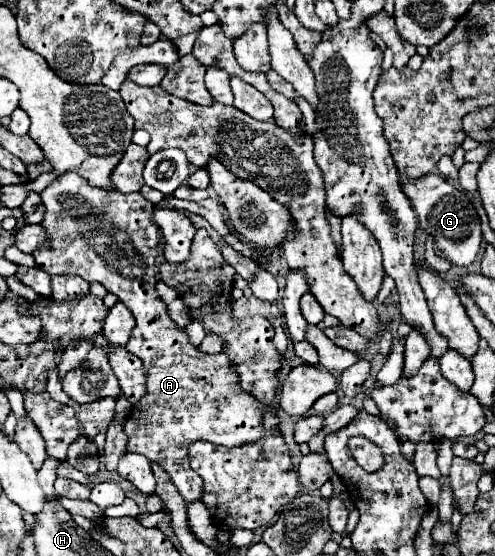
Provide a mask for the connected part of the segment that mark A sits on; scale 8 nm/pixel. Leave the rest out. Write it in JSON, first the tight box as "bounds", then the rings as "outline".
{"bounds":[34,172,264,502],"outline":[[[74,172],[58,176],[50,188],[42,194],[42,204],[46,208],[42,226],[46,230],[46,244],[36,248],[34,260],[36,266],[50,276],[54,274],[76,274],[86,282],[100,282],[108,292],[116,294],[116,298],[132,310],[136,318],[136,326],[130,334],[126,350],[138,356],[144,362],[148,372],[148,394],[132,408],[126,434],[128,434],[128,452],[144,454],[148,460],[160,462],[164,470],[168,470],[172,482],[178,486],[182,498],[186,502],[200,500],[202,494],[202,478],[191,470],[188,459],[188,446],[196,440],[206,440],[222,446],[240,446],[248,442],[256,442],[264,436],[262,402],[254,400],[250,394],[242,392],[238,386],[238,378],[234,370],[228,366],[228,358],[224,354],[202,354],[188,342],[184,330],[180,330],[168,316],[166,304],[160,300],[156,292],[156,256],[158,256],[158,228],[152,222],[154,204],[150,204],[140,192],[124,194],[116,190],[100,190],[88,186],[84,178]]]}

